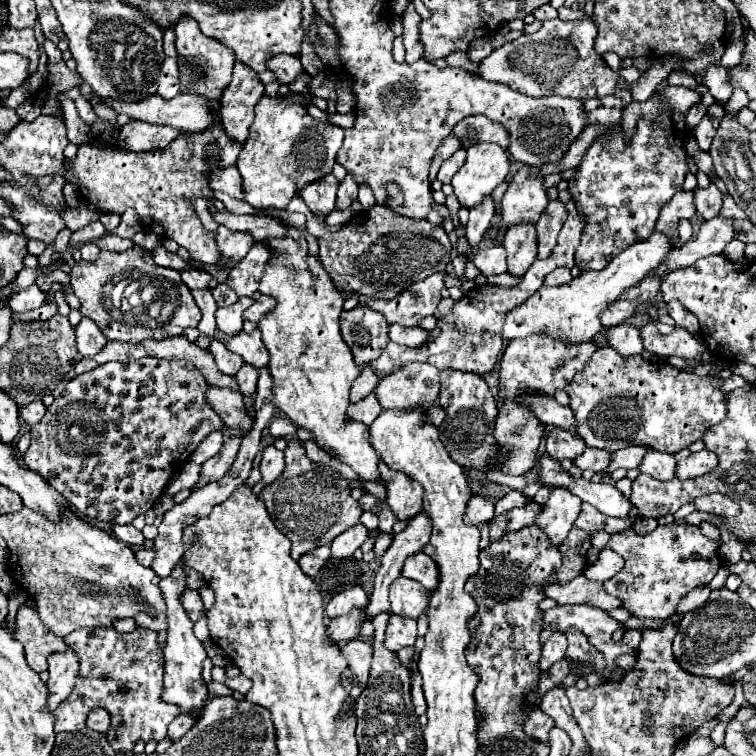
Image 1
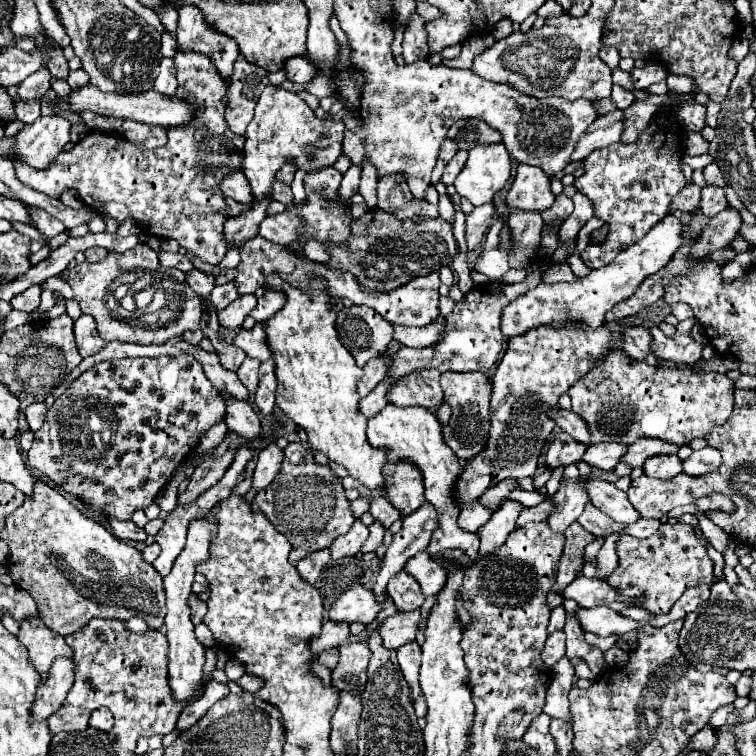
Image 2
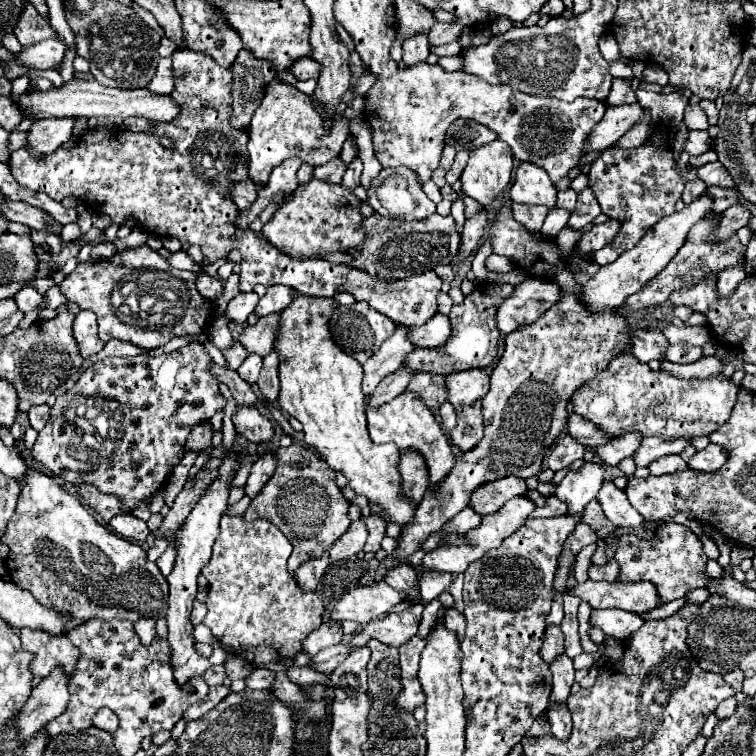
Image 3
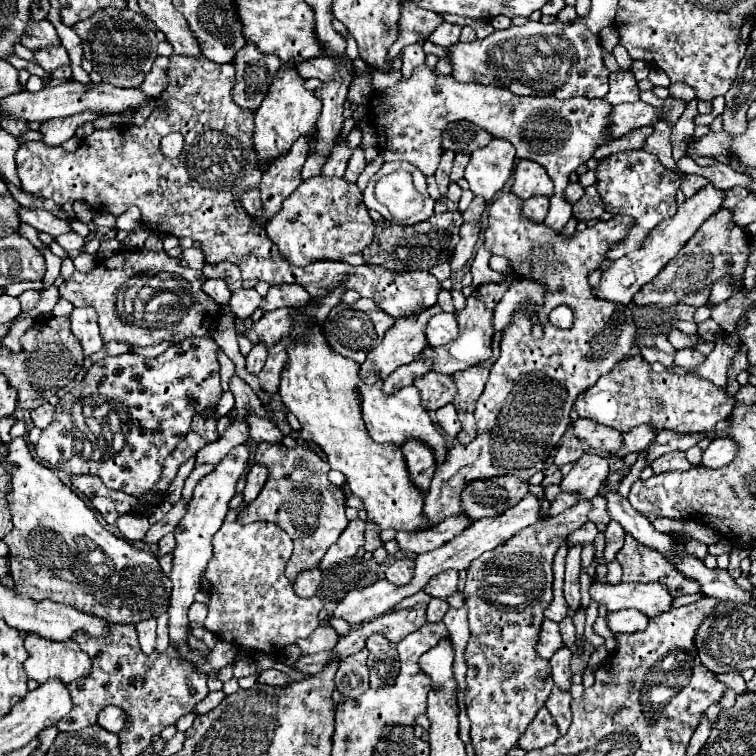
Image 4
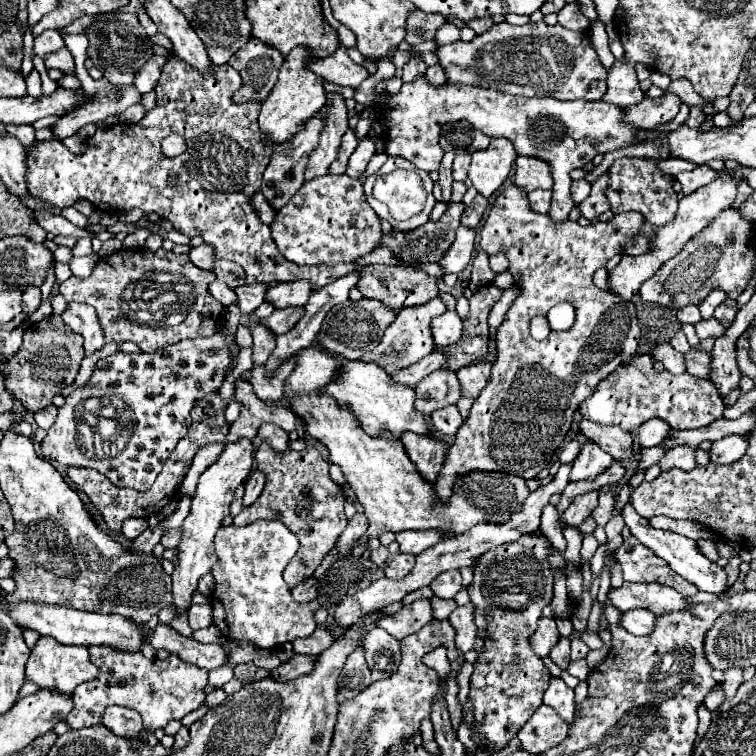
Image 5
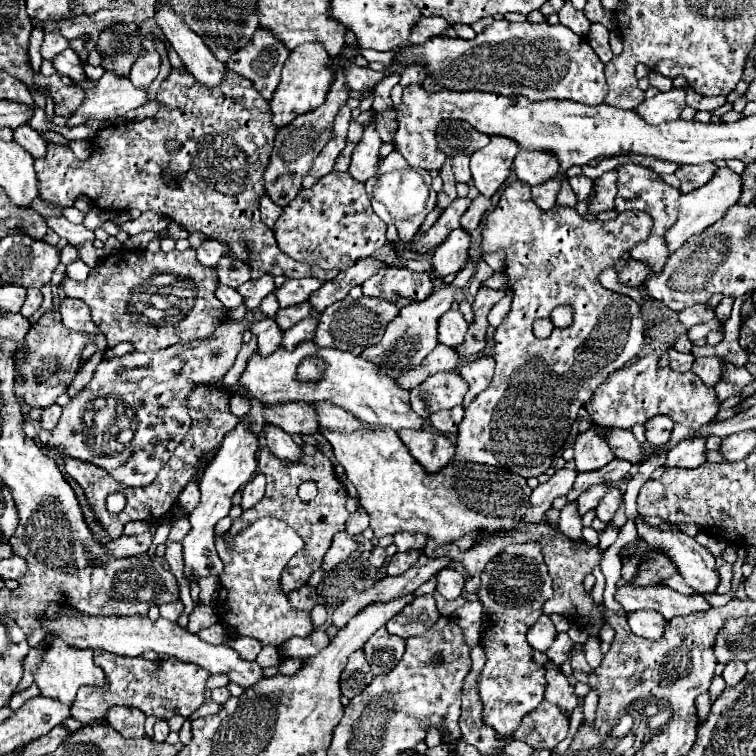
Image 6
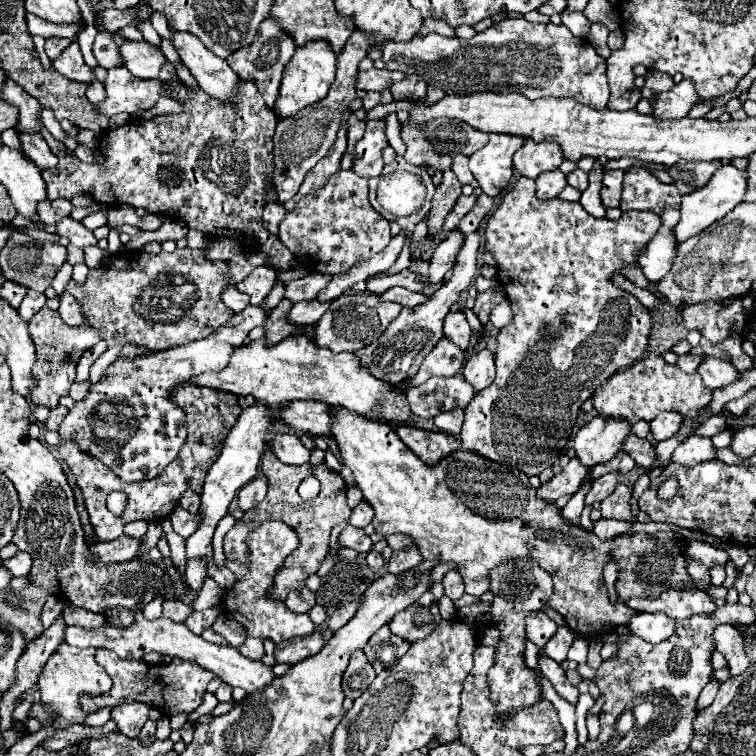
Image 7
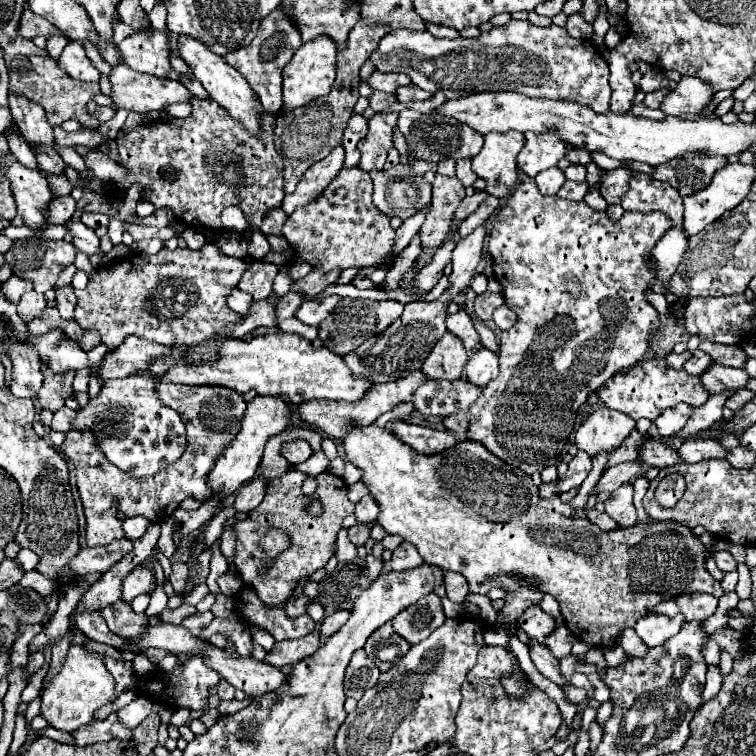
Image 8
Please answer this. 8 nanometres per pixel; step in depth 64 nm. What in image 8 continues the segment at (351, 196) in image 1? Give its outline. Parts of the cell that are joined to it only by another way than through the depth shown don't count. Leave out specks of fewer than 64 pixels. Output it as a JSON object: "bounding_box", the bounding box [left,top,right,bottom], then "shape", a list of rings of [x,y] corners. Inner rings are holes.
{"bounding_box":[360,114,398,172],"shape":[[[378,114],[368,120],[368,136],[364,138],[364,144],[360,144],[360,168],[370,172],[370,170],[382,170],[388,150],[394,146],[394,128],[396,128],[398,114]]]}

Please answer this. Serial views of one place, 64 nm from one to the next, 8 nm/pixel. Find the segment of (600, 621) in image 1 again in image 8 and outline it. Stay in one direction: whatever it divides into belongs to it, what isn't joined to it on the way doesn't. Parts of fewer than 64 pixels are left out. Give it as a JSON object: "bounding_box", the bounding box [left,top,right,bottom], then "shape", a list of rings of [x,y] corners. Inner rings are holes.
{"bounding_box":[634,614,686,648],"shape":[[[652,614],[652,616],[644,616],[644,620],[638,620],[634,630],[650,648],[654,648],[654,646],[664,644],[668,638],[676,636],[684,622],[686,620],[682,614],[674,618],[664,616],[664,614]]]}

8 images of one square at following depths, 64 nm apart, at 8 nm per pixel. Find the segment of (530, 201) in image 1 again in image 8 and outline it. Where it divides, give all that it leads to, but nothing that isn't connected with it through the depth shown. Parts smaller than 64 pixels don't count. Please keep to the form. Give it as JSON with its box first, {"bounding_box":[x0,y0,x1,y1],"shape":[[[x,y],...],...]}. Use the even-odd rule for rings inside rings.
{"bounding_box":[518,130,566,178],"shape":[[[548,130],[542,134],[526,132],[526,144],[522,152],[518,154],[518,168],[534,178],[538,172],[552,168],[558,164],[558,160],[566,154],[564,142],[560,142],[560,136],[556,130]]]}

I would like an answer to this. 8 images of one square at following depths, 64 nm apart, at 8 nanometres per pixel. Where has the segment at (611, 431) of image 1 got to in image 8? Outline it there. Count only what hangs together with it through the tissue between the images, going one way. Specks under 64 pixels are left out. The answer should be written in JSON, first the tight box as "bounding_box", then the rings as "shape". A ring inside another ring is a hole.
{"bounding_box":[600,358,708,420],"shape":[[[652,358],[652,360],[642,360],[628,372],[620,372],[612,376],[600,390],[600,400],[618,412],[624,412],[632,416],[634,420],[648,418],[656,420],[666,408],[676,406],[678,402],[688,402],[692,406],[702,406],[708,400],[708,392],[704,392],[704,386],[700,384],[698,376],[688,376],[684,370],[674,370],[668,368],[662,358]]]}

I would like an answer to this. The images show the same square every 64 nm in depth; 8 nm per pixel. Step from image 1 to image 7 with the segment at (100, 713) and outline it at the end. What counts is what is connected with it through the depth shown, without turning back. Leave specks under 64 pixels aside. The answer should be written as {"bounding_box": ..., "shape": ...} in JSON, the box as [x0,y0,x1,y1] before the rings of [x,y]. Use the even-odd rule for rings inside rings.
{"bounding_box":[112,702,150,738],"shape":[[[140,702],[120,704],[112,710],[112,720],[118,724],[122,734],[136,738],[142,724],[148,720],[148,712],[150,712],[148,704],[140,704]]]}

